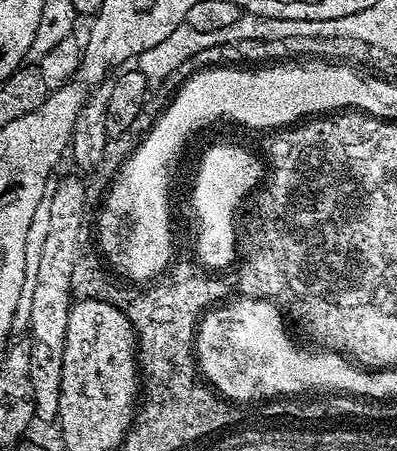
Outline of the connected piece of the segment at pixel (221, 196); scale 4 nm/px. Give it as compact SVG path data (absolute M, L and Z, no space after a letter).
M213 146L197 166L197 179L193 182L193 210L201 225L197 230L197 256L200 260L198 263L203 268L207 267L204 269L221 272L221 269L229 265L232 267L238 261L239 232L235 222L233 226L233 213L237 205L245 197L248 199L262 181L263 162L258 158L241 146Z

